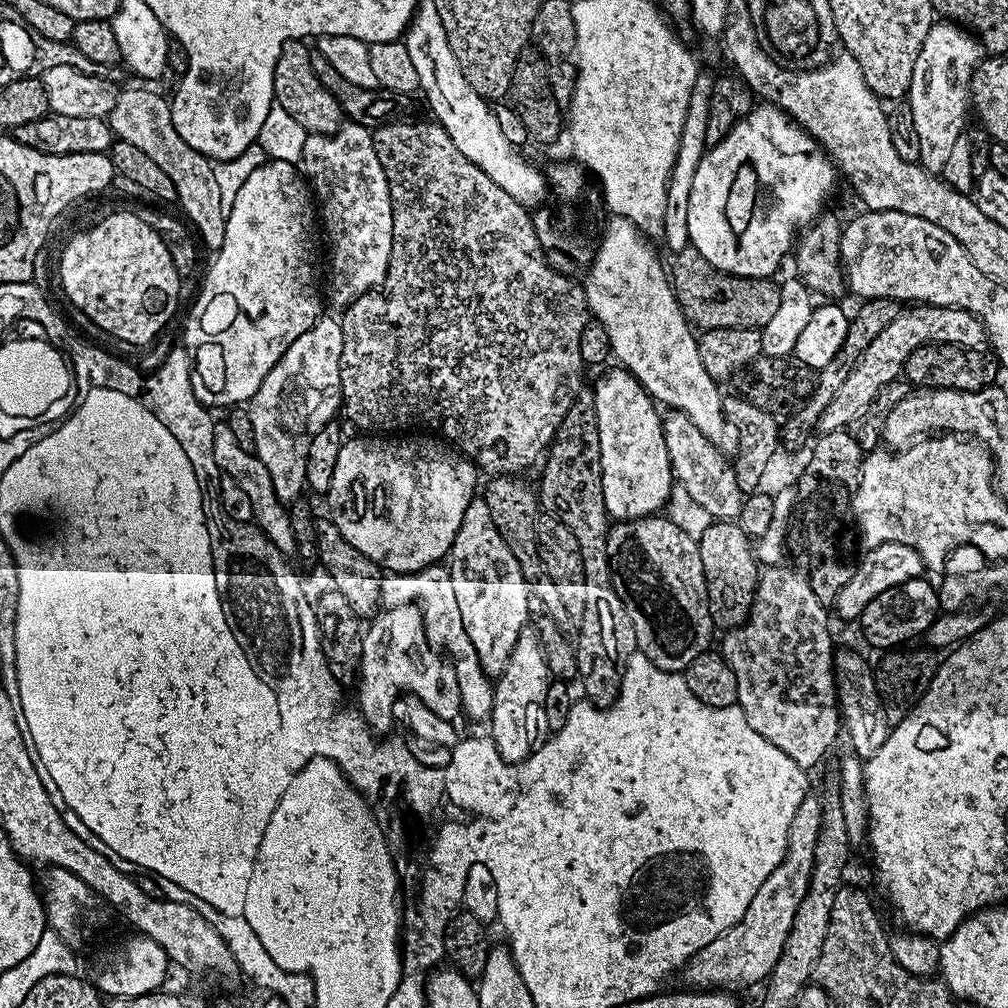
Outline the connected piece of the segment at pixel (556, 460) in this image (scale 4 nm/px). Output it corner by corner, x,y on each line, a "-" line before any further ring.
581,390
574,398
570,410
566,410
566,418
556,429
556,438
547,449
543,464
540,488
538,484
539,507
547,515
559,518
570,530
570,534
578,538
582,554
586,610
578,618
578,635
574,640
578,676
581,681
584,679
584,692
588,695
585,697
597,708
609,708
620,693
628,657
633,656
638,649
630,614
626,614
626,606
614,590
612,573
608,566
606,542
610,517
602,494
600,443
594,394
591,390

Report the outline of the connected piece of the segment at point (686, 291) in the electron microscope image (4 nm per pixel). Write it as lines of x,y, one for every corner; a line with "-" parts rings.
694,247
675,253
670,260
670,279
676,300
689,324
705,328
762,329
777,313
780,284
772,278
746,278
718,270

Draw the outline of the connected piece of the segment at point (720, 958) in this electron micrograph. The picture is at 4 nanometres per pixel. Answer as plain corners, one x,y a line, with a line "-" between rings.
810,794
798,806
794,822
790,822
788,849
782,862
758,886
758,894
750,898
746,914
734,926
714,938
702,950
698,950
682,969
682,977
692,990
723,990
729,994
739,993
739,988
763,985
778,962
778,954
786,946
794,914
798,914
798,902
806,896
810,886
810,874
814,866
814,842
818,840
818,826
822,818
821,797

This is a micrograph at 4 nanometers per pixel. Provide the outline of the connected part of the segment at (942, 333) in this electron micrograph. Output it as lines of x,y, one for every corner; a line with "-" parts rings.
919,302
905,308
908,308
905,312
904,309
897,311
894,322
890,322
890,326
886,326
886,330
882,330
882,334
878,334
878,338
870,342
866,350
862,350
862,358
854,362
854,370
850,370
846,382
842,382
838,394
830,398
830,406
826,406
826,410
820,415
818,428
821,433
847,429
848,425
876,400
882,386
903,373
906,358
910,358
914,350
927,344
953,344
959,348
979,348
985,343
984,323
973,312

